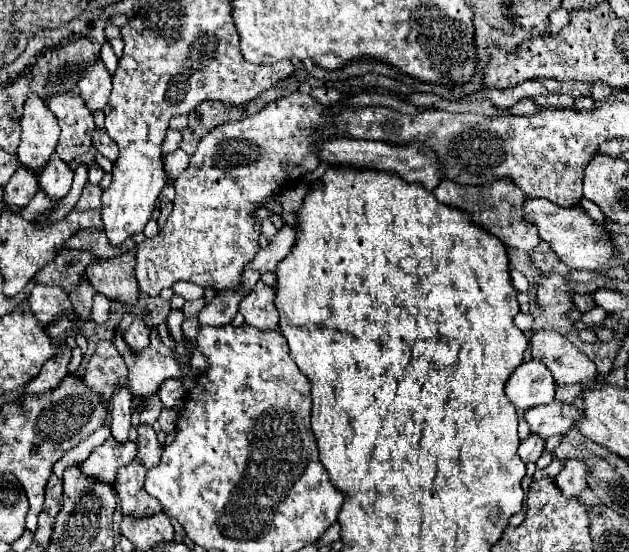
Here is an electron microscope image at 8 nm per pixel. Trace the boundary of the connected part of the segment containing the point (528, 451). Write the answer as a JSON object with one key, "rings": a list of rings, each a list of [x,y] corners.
{"rings":[[[530,434],[526,440],[520,442],[520,448],[518,448],[518,454],[520,458],[528,464],[528,462],[536,462],[538,456],[544,452],[544,446],[546,446],[546,440],[538,434]]]}

